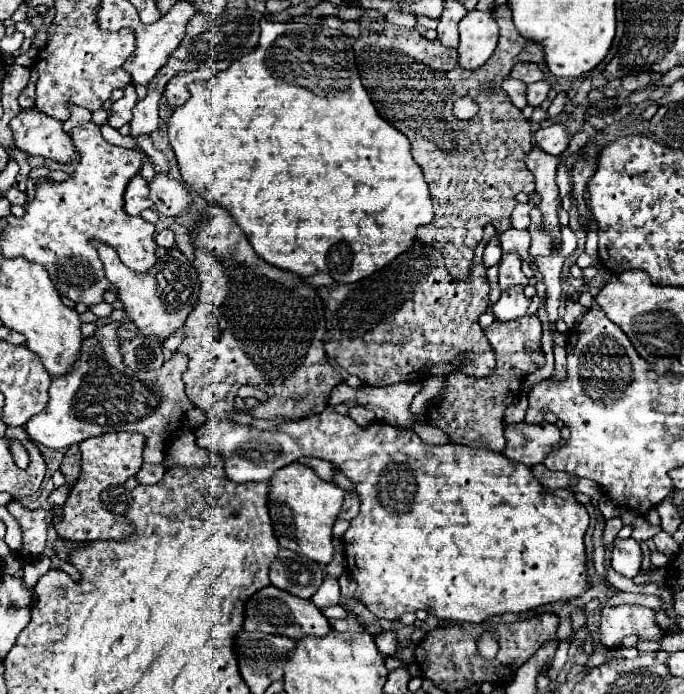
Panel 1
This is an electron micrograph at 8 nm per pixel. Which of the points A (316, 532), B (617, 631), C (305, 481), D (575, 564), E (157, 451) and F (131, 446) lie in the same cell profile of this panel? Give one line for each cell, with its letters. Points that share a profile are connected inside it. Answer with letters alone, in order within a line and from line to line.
A C
B
D
E
F

